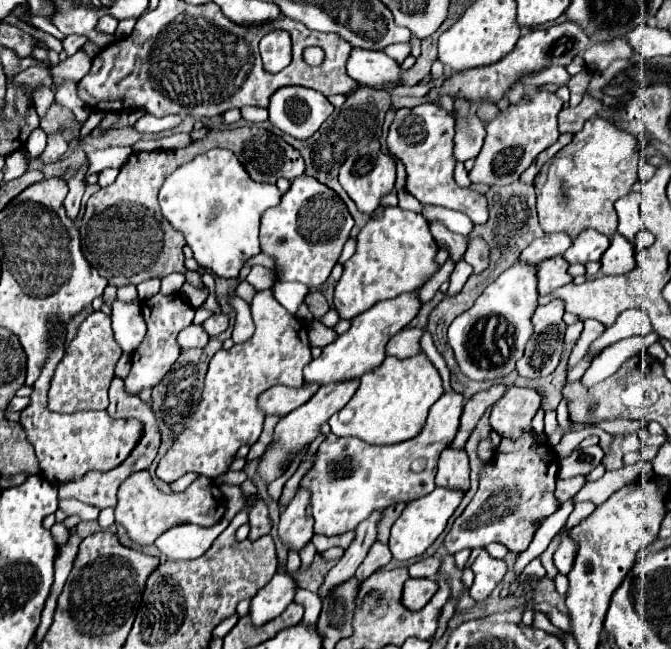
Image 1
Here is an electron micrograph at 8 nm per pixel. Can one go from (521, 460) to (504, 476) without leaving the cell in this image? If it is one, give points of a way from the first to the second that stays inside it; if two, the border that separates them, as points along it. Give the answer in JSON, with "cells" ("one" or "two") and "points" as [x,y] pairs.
{"cells":"one","points":[[511,467]]}

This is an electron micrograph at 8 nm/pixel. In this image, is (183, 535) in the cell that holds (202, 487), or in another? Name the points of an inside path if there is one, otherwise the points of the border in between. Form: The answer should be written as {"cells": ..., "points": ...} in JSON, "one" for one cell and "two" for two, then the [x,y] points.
{"cells":"two","points":[[155,542],[161,534],[177,526],[192,524],[209,527],[224,519]]}

